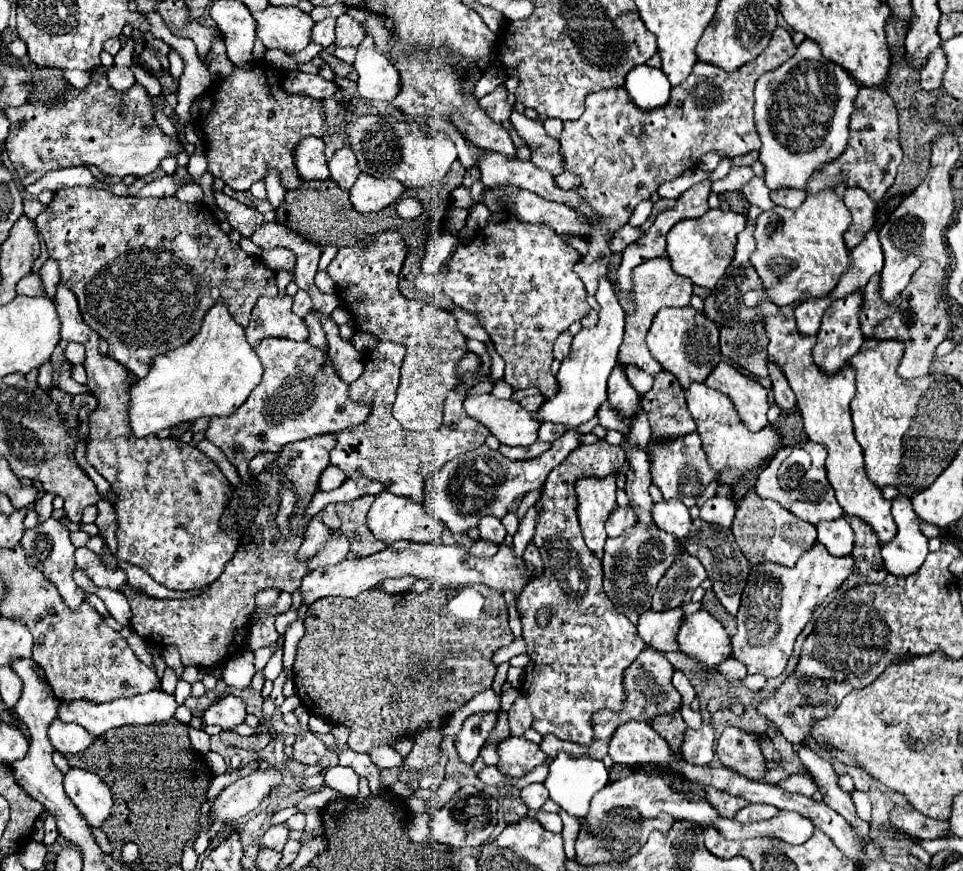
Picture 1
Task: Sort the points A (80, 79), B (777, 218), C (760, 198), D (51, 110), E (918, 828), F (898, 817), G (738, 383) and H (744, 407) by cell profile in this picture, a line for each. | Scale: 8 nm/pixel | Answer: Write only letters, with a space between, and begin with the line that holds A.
A
B
C
D
E F
G H

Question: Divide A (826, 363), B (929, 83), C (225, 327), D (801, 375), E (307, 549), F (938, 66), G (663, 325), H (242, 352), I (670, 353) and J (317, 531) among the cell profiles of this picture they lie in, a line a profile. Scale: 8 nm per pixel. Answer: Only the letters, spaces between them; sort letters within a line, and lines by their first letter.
A
B F
C H
D
E J
G I

